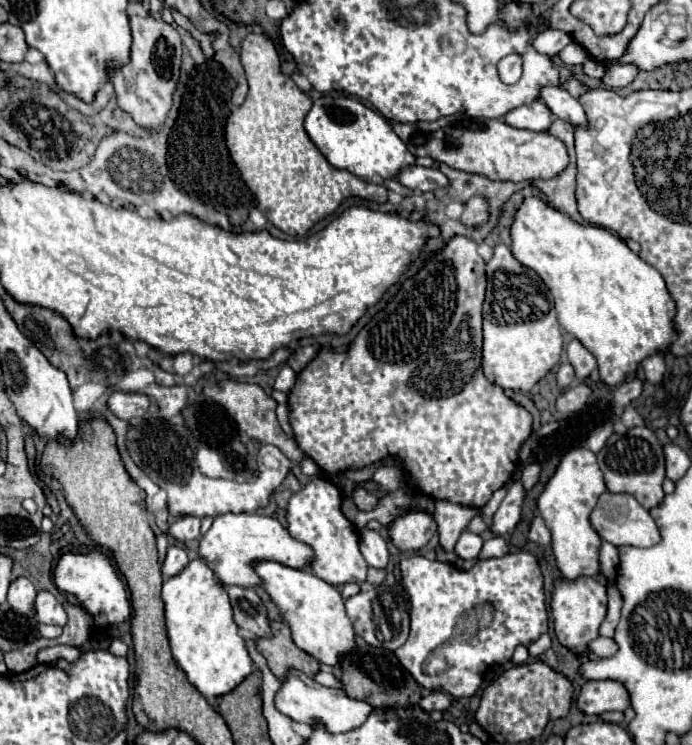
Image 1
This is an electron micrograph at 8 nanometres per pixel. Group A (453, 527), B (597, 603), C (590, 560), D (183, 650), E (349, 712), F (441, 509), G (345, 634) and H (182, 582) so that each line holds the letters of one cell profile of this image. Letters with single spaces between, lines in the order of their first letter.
A F
B
C
D H
E
G

